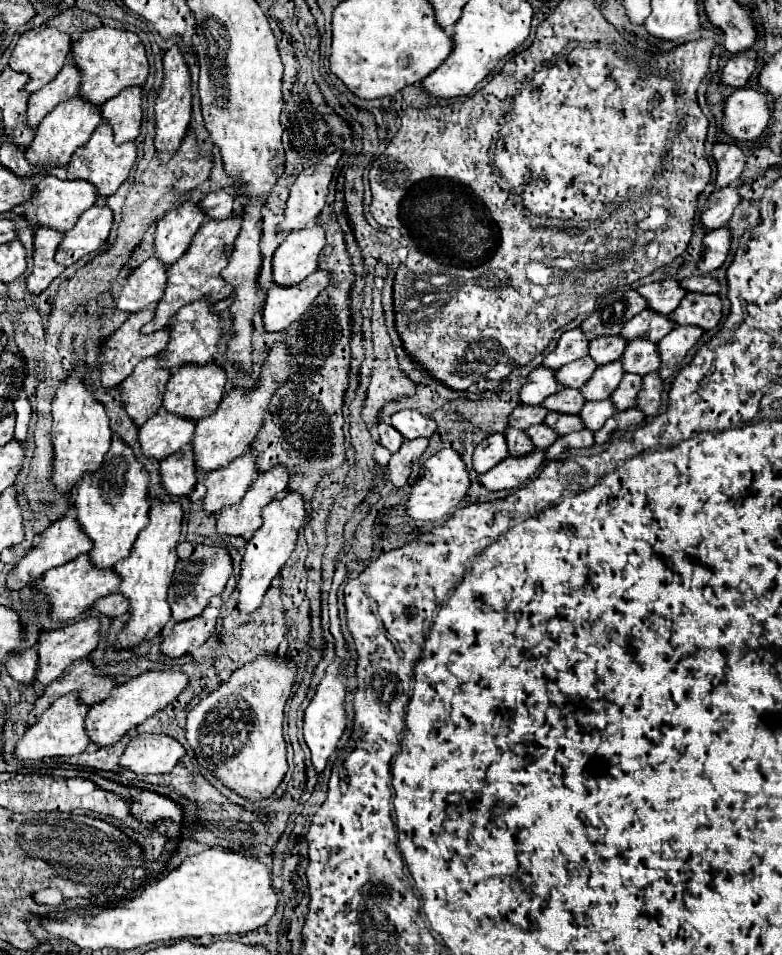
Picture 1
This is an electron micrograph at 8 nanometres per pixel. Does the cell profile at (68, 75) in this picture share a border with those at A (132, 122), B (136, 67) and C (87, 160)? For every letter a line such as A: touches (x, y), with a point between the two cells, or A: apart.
A: apart
B: touches (79, 72)
C: apart

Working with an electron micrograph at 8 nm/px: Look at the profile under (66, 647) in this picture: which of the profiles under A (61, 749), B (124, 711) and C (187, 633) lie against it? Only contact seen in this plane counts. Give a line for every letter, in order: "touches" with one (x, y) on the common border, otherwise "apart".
A: apart
B: apart
C: apart

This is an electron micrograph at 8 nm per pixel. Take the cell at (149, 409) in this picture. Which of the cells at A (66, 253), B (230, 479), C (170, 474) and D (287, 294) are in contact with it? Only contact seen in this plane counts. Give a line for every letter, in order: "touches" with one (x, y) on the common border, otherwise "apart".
A: apart
B: apart
C: apart
D: apart

